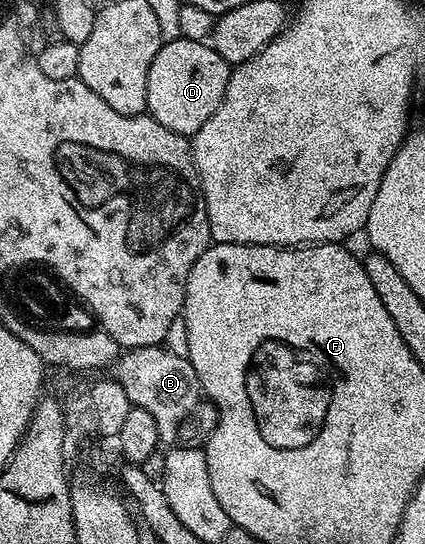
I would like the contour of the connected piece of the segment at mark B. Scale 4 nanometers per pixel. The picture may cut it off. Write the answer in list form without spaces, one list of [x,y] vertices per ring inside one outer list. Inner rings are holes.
[[[162,346],[131,348],[121,353],[113,363],[112,371],[113,379],[124,386],[124,394],[128,394],[131,405],[152,414],[159,445],[175,445],[182,422],[197,410],[204,398],[196,370],[192,370],[189,360],[178,357]]]

